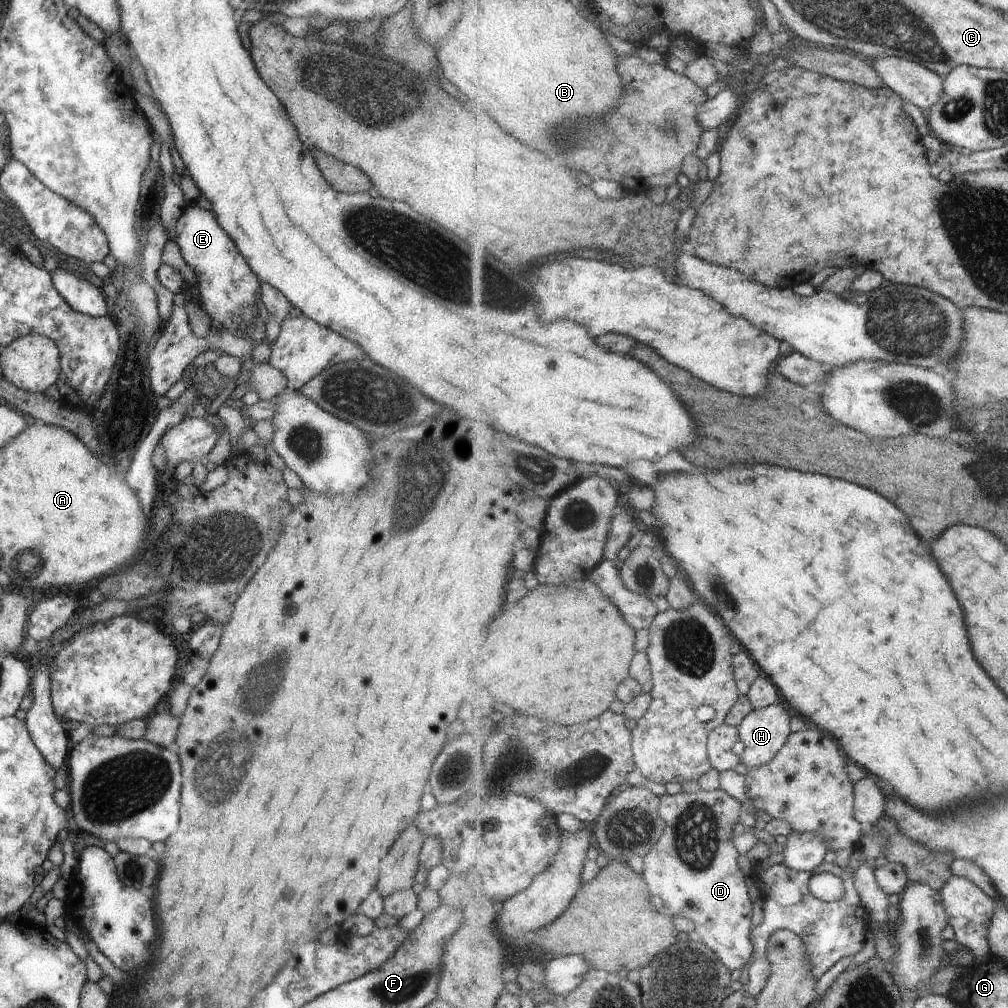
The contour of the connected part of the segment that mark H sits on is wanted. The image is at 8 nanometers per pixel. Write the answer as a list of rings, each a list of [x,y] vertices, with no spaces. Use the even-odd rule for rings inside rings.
[[[779,702],[777,705],[771,705],[761,711],[753,710],[752,713],[738,726],[740,730],[740,757],[741,762],[746,766],[747,770],[759,768],[768,765],[778,752],[787,744],[787,739],[792,733],[792,717],[787,714],[783,707],[787,703]]]

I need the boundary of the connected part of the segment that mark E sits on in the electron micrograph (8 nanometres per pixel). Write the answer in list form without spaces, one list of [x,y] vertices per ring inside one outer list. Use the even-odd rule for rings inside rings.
[[[193,202],[187,204],[174,226],[176,244],[183,260],[195,273],[200,308],[210,318],[211,330],[227,331],[232,335],[247,335],[247,326],[254,326],[257,298],[260,298],[260,280],[249,268],[237,250],[232,238],[217,224],[215,215]]]

